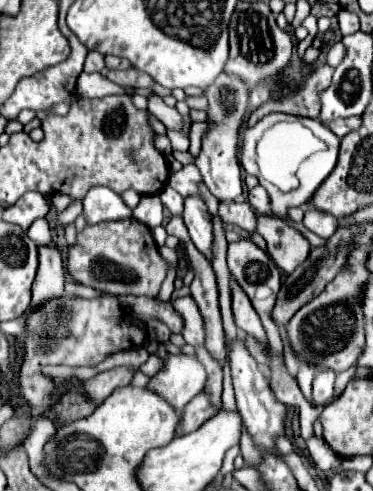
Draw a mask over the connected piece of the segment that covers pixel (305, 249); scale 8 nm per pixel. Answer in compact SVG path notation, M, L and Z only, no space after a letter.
M256 217L256 231L266 239L266 251L284 273L292 273L310 253L308 239L282 219Z

